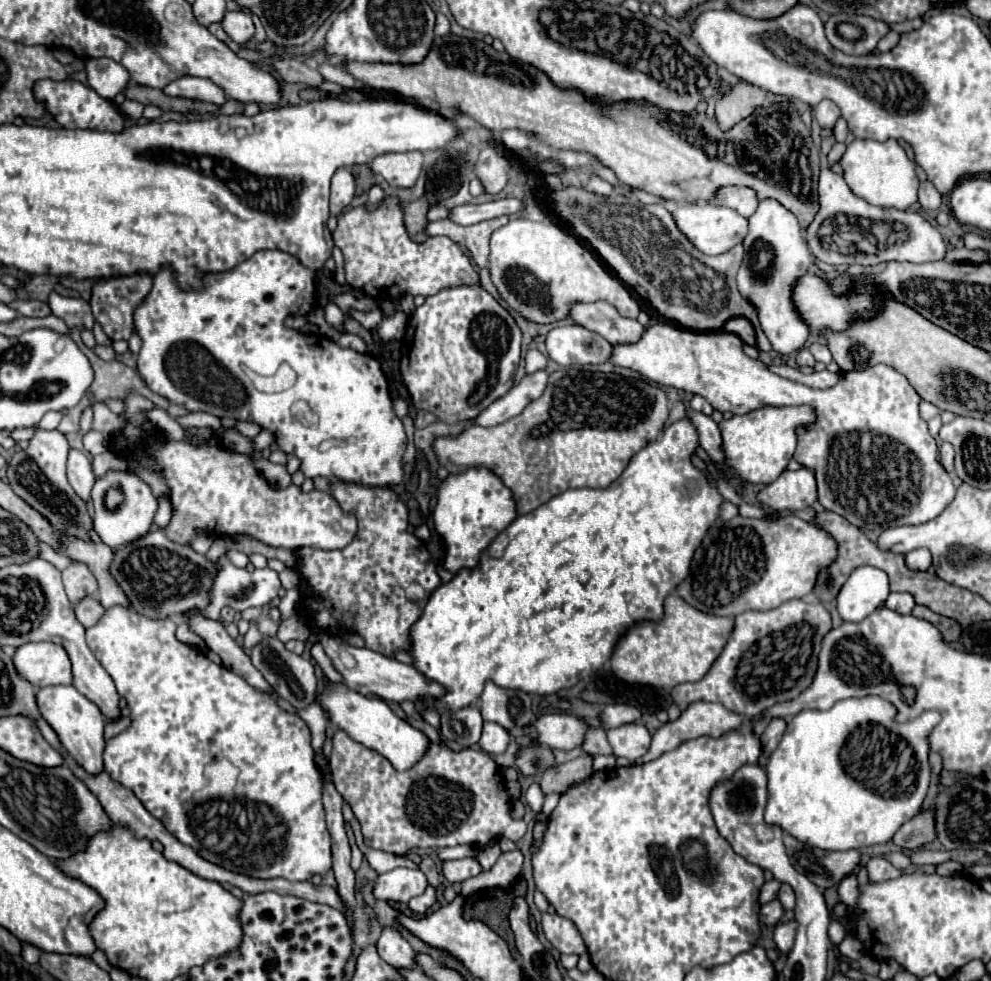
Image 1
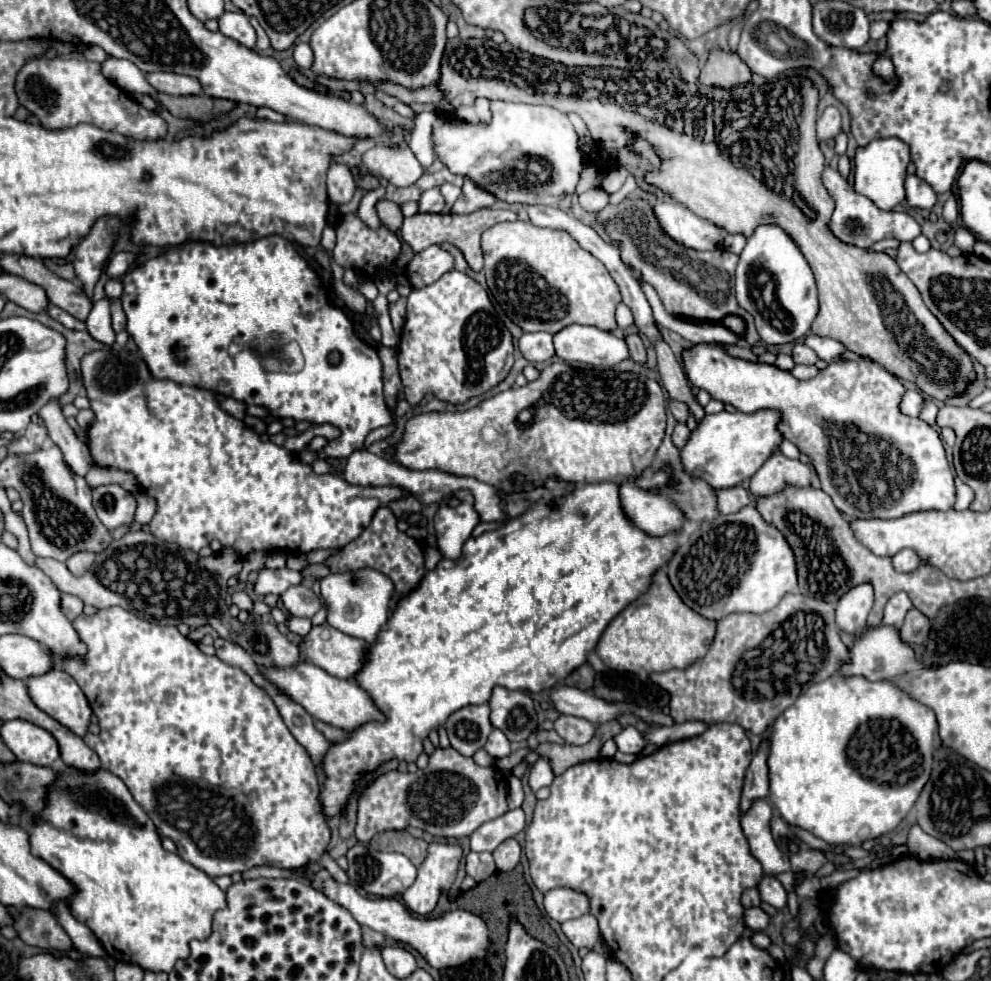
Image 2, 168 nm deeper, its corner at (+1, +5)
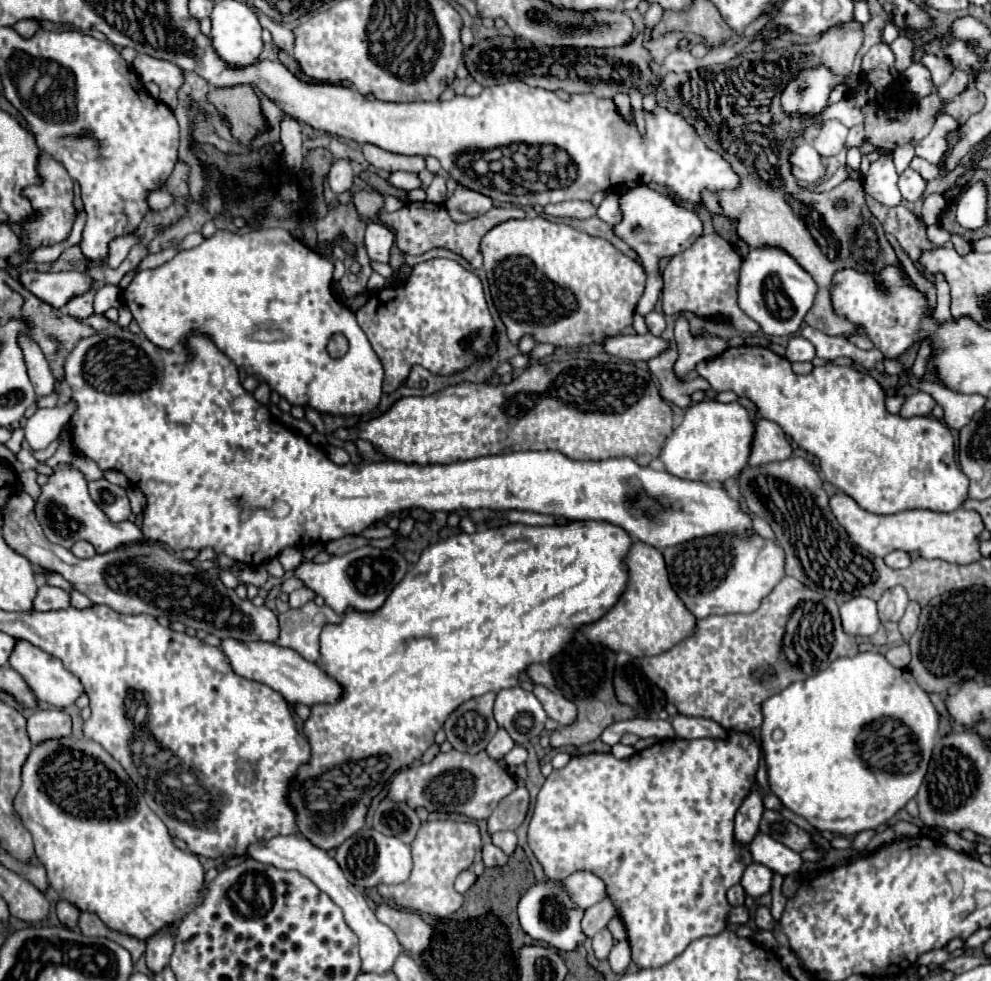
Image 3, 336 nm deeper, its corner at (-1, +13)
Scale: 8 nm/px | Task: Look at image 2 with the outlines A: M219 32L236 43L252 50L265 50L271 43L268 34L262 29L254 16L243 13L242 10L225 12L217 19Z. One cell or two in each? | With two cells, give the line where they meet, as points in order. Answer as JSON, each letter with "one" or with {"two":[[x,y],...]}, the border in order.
{"A":{"two":[[249,16],[249,23],[256,33],[257,49]]}}

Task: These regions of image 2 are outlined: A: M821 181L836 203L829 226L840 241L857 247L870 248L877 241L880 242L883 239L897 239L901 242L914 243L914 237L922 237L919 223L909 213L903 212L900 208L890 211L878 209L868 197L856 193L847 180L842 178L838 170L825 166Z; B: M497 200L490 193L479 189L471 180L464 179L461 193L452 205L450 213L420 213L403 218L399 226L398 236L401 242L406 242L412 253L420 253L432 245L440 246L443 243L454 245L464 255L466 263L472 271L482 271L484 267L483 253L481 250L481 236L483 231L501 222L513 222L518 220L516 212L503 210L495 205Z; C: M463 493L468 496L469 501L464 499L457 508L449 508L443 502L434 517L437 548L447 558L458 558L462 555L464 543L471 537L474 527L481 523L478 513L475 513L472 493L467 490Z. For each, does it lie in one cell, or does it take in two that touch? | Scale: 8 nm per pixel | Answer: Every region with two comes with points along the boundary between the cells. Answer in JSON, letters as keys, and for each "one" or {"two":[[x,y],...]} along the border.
{"A":"one","B":{"two":[[494,207],[482,208],[468,215],[450,213]]},"C":"one"}

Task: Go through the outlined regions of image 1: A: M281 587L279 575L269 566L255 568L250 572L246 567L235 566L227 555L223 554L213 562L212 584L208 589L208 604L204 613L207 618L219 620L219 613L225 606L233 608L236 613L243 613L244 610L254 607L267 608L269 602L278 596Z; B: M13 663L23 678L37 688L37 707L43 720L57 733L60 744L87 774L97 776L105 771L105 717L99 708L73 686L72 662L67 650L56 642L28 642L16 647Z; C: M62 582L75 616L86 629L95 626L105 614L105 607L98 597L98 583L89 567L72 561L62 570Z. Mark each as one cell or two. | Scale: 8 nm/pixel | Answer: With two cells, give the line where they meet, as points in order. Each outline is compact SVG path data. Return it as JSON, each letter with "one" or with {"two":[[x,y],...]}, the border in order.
{"A":"one","B":{"two":[[72,685],[53,684],[37,688]]},"C":{"two":[[97,595],[87,596],[73,606]]}}

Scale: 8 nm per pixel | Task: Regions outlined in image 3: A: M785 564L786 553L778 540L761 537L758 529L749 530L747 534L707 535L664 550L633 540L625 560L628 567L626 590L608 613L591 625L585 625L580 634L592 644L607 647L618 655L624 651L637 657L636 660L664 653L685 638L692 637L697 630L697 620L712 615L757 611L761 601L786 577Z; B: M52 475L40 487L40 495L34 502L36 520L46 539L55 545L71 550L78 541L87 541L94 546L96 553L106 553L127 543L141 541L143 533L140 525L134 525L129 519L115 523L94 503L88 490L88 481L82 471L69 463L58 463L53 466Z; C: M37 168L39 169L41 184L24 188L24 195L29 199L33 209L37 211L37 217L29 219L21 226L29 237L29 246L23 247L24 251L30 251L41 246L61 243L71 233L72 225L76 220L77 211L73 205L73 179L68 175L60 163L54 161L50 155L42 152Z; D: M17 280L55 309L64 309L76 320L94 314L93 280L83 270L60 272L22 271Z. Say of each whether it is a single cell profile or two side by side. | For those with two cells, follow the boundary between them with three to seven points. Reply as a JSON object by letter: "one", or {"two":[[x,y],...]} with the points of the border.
{"A":{"two":[[663,550],[662,556],[669,583],[683,604],[697,619]]},"B":"one","C":"one","D":{"two":[[91,289],[74,295],[64,305],[64,308]]}}

